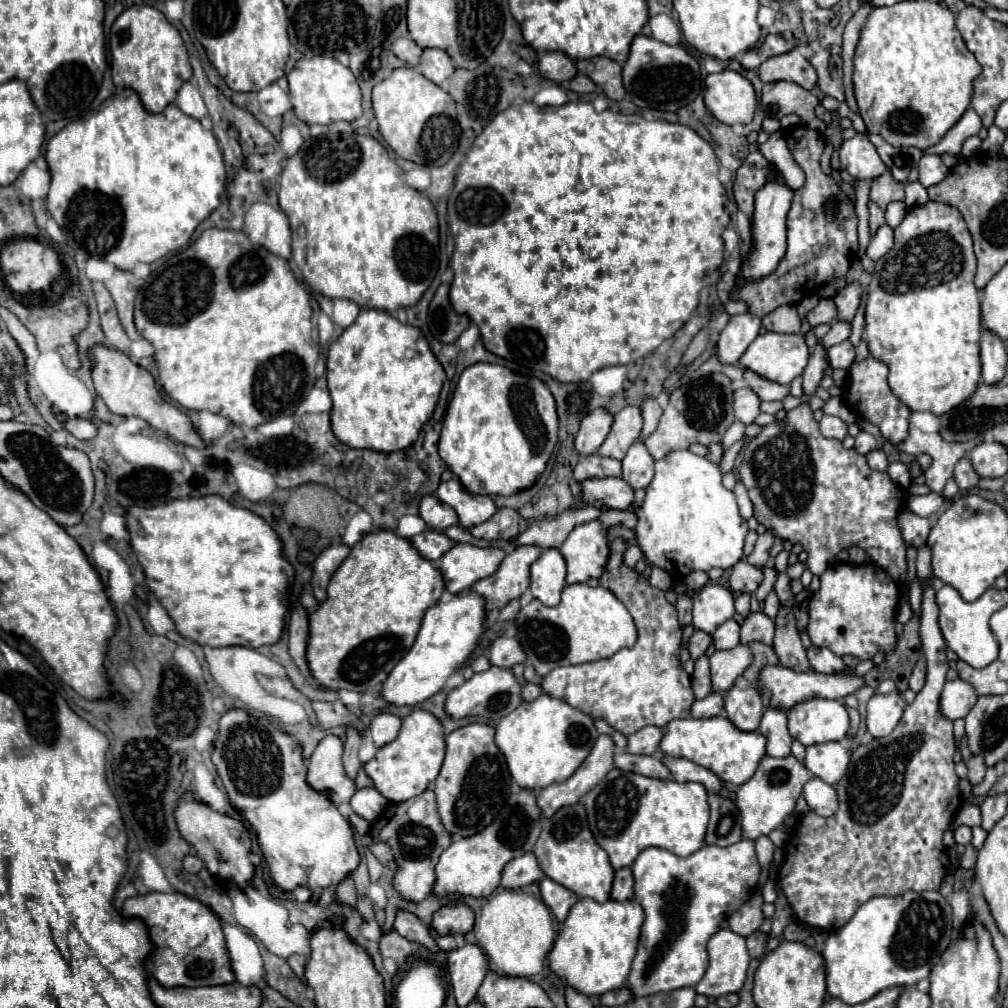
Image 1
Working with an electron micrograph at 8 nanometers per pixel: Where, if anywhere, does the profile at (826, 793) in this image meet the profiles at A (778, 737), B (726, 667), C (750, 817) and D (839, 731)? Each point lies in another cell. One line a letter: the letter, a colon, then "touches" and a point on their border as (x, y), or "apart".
A: apart
B: apart
C: touches (804, 784)
D: apart

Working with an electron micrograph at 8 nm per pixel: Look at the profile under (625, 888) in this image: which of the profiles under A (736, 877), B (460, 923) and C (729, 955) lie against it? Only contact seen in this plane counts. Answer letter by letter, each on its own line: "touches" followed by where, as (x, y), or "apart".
A: touches (633, 882)
B: apart
C: apart

